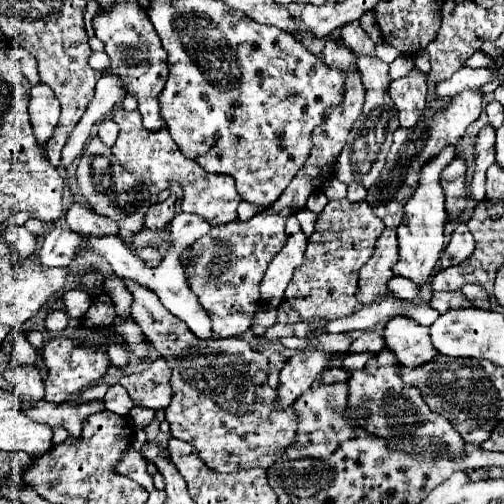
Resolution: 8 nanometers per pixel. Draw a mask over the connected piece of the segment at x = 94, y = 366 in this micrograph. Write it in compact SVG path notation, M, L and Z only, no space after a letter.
M65 337L51 339L43 349L43 359L45 359L45 365L49 367L49 377L45 381L45 401L51 401L51 403L69 401L73 393L101 379L109 365L109 357L102 350L97 350L95 345Z

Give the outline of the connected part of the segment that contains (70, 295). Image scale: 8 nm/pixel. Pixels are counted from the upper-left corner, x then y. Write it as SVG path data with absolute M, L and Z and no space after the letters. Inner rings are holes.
M81 289L65 291L63 297L61 297L61 303L63 303L69 317L81 319L87 313L89 305L91 305L91 295L87 291L81 291Z

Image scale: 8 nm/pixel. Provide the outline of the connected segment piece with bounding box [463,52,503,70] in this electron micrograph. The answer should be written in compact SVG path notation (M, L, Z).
M476 52L473 56L471 56L465 63L463 64L463 67L471 67L473 69L476 68L487 68L492 67L495 70L498 70L503 62L503 58L499 58L497 61L493 61L490 57L485 55L482 52Z

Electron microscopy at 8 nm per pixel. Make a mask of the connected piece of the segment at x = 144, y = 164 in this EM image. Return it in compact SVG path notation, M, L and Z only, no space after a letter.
M119 107L115 111L113 121L119 125L119 137L115 145L111 147L117 161L127 169L129 173L141 177L149 189L149 193L157 195L163 189L169 189L171 185L179 185L183 189L183 207L181 211L195 213L205 217L211 225L223 225L237 219L237 205L241 203L241 197L237 193L235 181L229 175L215 175L201 169L201 165L189 157L185 157L179 149L179 145L169 135L167 127L161 127L159 131L149 131L143 127L139 111L125 111Z

